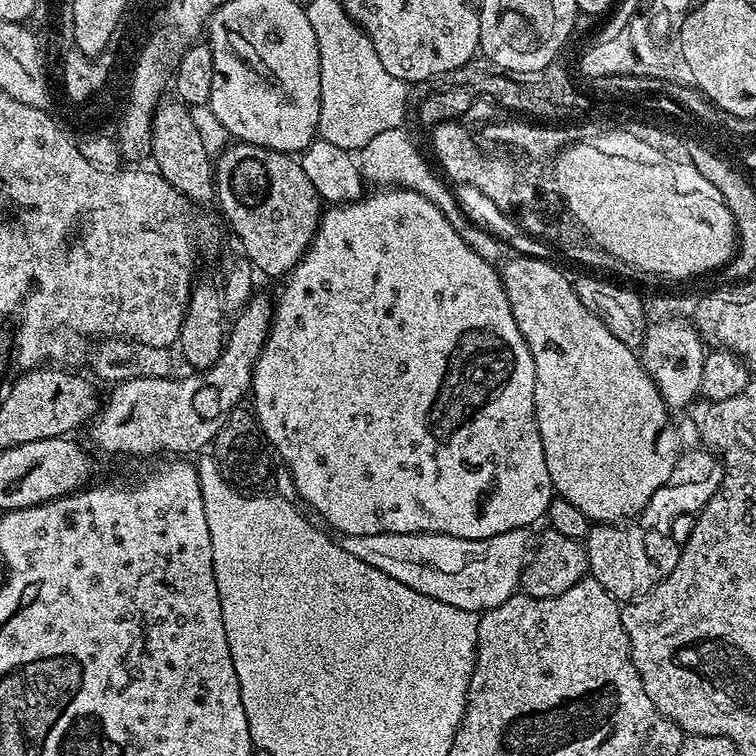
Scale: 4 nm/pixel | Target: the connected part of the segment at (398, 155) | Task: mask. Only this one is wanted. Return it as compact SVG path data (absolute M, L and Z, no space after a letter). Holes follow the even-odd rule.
M403 127L394 130L382 130L382 134L370 138L370 142L366 142L366 146L359 149L358 163L365 181L372 183L373 180L376 186L409 188L418 194L422 194L422 198L430 198L430 202L434 202L434 206L438 206L438 210L442 210L442 214L446 214L446 218L452 223L454 230L458 230L458 234L462 234L466 246L470 246L474 250L474 254L486 258L486 262L491 264L503 265L504 261L509 259L510 256L507 246L494 233L487 232L486 229L479 228L476 224L471 224L460 213L460 208L456 205L455 198L452 197L451 190L453 191L453 189L441 179L437 169L430 163L429 157L427 155L424 157L420 153L420 148L412 141L411 134L404 131ZM435 171L438 177L436 177Z

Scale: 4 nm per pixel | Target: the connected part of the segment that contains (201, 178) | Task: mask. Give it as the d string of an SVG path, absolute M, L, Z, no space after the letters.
M161 99L152 115L150 156L154 158L154 166L160 176L166 178L189 201L197 205L211 205L215 201L214 162L206 152L204 138L193 116L188 106L179 100Z

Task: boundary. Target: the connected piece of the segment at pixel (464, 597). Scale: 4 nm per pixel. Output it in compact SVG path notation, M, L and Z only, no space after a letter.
M527 529L507 531L486 539L456 538L437 532L368 534L339 537L342 550L381 570L420 594L462 610L483 613L510 600L532 552Z

